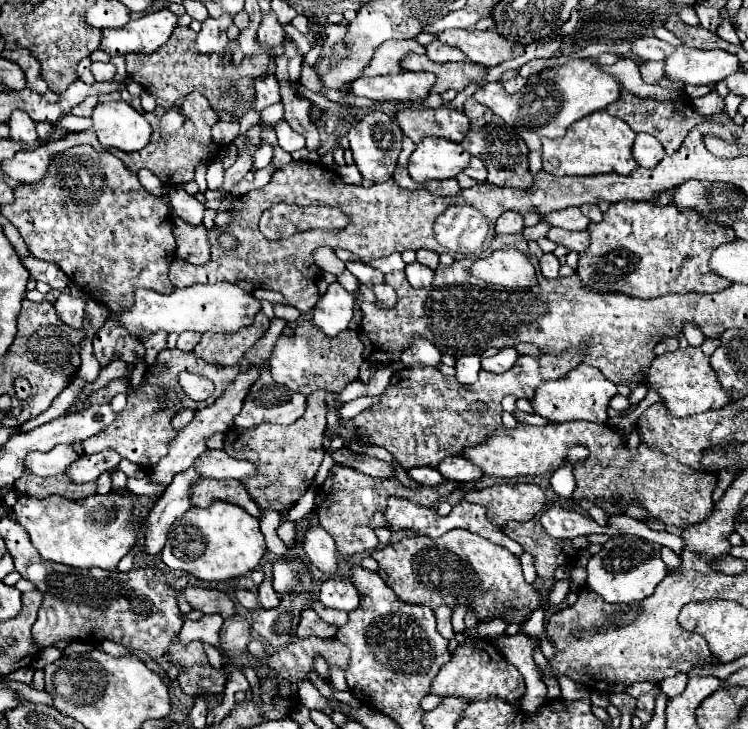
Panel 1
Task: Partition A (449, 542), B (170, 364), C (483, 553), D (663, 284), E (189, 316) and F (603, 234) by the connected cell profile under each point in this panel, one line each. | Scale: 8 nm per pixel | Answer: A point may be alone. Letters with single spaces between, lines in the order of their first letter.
A C
B
D F
E

